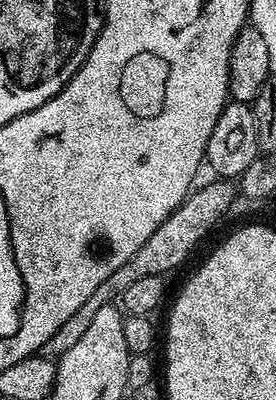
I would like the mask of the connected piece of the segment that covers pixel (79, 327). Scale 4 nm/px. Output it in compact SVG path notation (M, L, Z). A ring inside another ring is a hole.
M214 180L212 182L214 183L208 184L198 190L196 188L190 195L187 195L182 201L182 205L178 207L173 214L167 216L164 223L153 232L151 238L148 238L148 242L140 248L136 255L134 255L128 263L125 263L124 266L113 269L104 282L93 291L92 298L88 298L87 302L85 302L83 306L80 306L79 310L76 310L76 313L72 314L72 317L68 318L67 322L64 322L64 325L60 326L60 330L58 330L56 334L44 342L44 346L38 351L39 355L53 360L62 356L70 350L72 346L76 346L77 339L88 330L88 325L92 322L92 318L96 316L96 311L102 309L105 304L113 303L115 300L121 299L122 293L133 281L148 276L164 276L167 275L166 272L170 272L182 265L185 260L189 258L192 250L196 249L198 244L221 222L234 202L234 192L236 196L236 190L235 187L233 190L229 185L231 184L229 181Z

